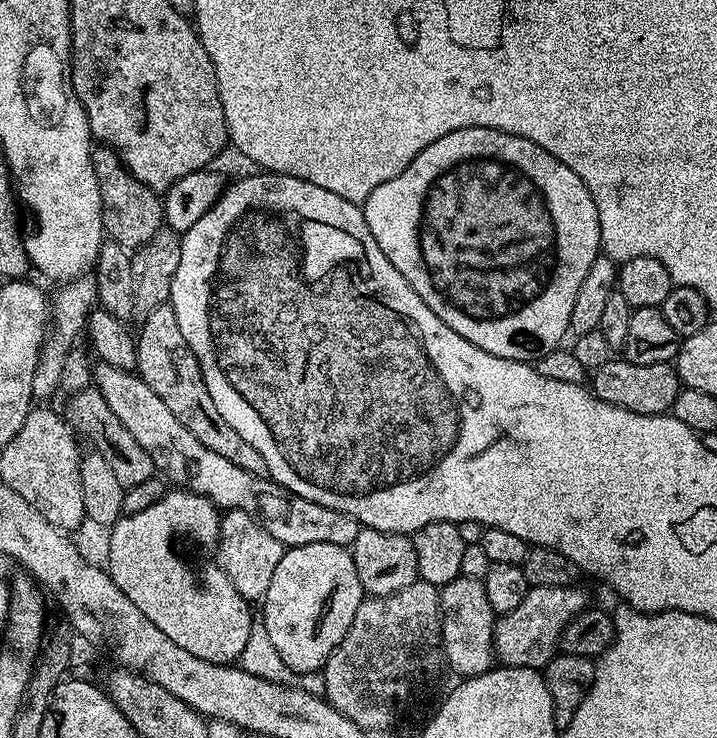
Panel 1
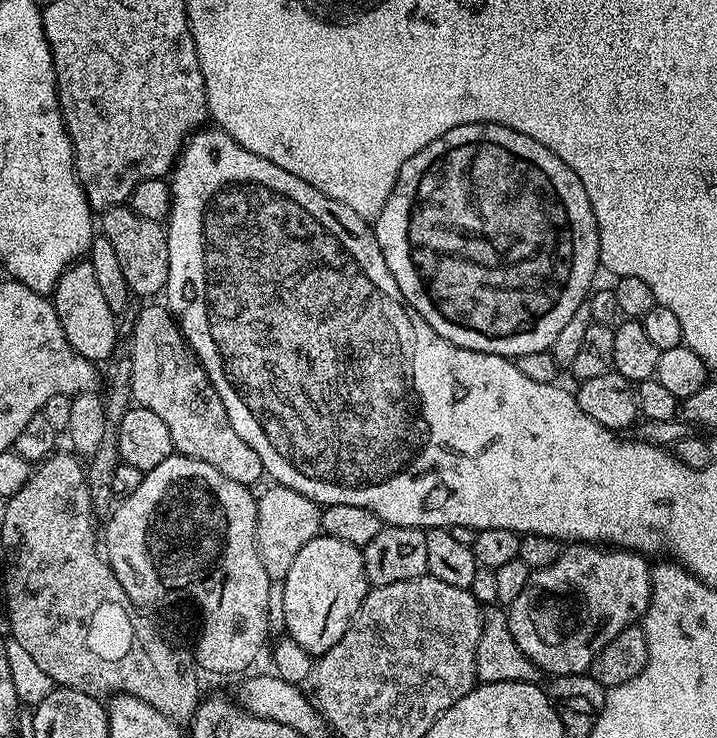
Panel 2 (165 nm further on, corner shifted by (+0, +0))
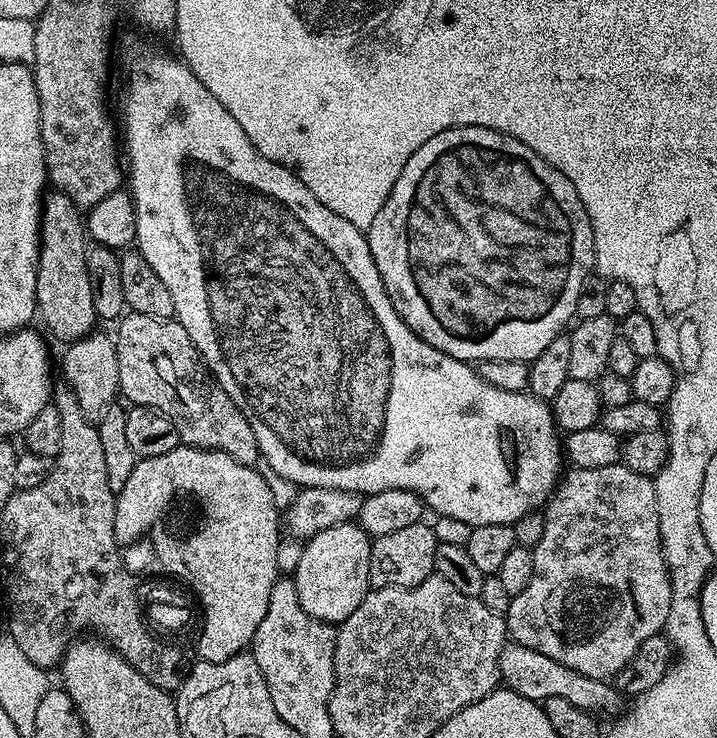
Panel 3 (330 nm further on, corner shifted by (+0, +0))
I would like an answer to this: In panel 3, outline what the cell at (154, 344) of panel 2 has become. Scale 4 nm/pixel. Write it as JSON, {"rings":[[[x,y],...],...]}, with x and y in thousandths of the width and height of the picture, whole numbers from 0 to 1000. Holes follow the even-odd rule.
{"rings":[[[180,421],[166,435],[167,446],[159,450],[162,473],[165,474],[165,512],[167,531],[180,543],[180,549],[197,547],[205,553],[219,553],[226,561],[243,572],[252,598],[264,607],[289,607],[291,612],[308,612],[326,626],[356,630],[364,622],[360,593],[354,593],[354,583],[349,583],[349,572],[332,556],[332,550],[303,520],[300,509],[290,503],[289,493],[279,484],[273,465],[259,453],[257,443],[244,434],[222,434],[204,431],[204,425]]]}

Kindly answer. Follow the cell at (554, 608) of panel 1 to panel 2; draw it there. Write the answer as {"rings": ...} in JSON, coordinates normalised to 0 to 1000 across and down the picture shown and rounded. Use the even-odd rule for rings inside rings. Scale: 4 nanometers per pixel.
{"rings":[[[798,734],[771,764],[749,770],[738,779],[734,799],[728,799],[707,825],[711,859],[717,859],[722,881],[728,881],[755,912],[766,911],[770,919],[812,916],[851,869],[897,836],[908,809],[909,770],[894,749],[877,748],[874,743]]]}

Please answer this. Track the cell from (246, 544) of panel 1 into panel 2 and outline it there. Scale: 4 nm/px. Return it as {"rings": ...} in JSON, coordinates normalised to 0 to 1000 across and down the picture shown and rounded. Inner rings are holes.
{"rings":[[[381,654],[368,668],[361,668],[357,679],[357,744],[360,756],[365,756],[365,767],[371,778],[382,789],[393,789],[410,767],[410,756],[416,756],[416,745],[427,740],[439,726],[448,725],[448,684],[441,683],[427,669],[416,669],[416,664],[404,664],[399,659]]]}

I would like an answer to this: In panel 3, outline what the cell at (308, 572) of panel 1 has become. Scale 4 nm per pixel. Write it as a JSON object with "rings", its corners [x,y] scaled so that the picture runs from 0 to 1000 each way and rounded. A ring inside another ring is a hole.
{"rings":[[[492,707],[477,713],[460,713],[444,724],[428,728],[421,756],[410,776],[416,816],[427,832],[464,848],[478,846],[513,806],[513,774],[516,772],[516,745],[519,732],[513,722]]]}

